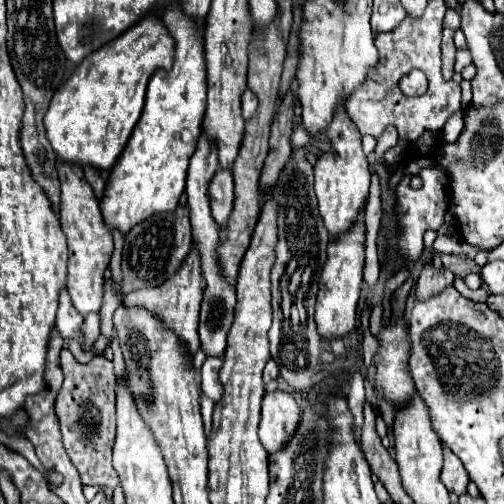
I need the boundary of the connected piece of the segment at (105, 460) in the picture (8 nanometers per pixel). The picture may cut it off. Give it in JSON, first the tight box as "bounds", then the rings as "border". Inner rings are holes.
{"bounds":[55,348,119,486],"border":[[[63,348],[61,350],[61,368],[65,374],[65,382],[55,400],[55,414],[61,426],[65,450],[73,462],[73,466],[81,474],[83,484],[103,484],[103,486],[119,486],[119,476],[111,464],[111,448],[115,442],[115,376],[113,364],[105,356],[93,356],[89,364],[79,364],[73,354]]]}

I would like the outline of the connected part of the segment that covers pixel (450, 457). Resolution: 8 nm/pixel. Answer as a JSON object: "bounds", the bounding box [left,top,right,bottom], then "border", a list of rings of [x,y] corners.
{"bounds":[441,446,469,496],"border":[[[443,446],[443,458],[445,458],[445,464],[443,464],[443,470],[441,470],[441,482],[445,484],[445,488],[449,492],[453,492],[457,496],[465,494],[469,476],[465,472],[463,464],[457,460],[457,456],[447,446]]]}

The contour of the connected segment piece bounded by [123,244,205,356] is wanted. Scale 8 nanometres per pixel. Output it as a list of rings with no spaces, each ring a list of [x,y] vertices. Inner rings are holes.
[[[193,244],[187,258],[183,260],[181,268],[175,272],[173,278],[165,280],[161,286],[127,294],[123,304],[125,306],[143,306],[149,312],[153,312],[157,318],[161,318],[165,322],[167,328],[171,328],[187,344],[189,354],[193,356],[199,346],[197,324],[199,324],[199,306],[201,306],[201,298],[203,298],[203,288],[205,288],[205,284],[203,284],[203,274],[201,274],[201,264],[199,264],[199,252],[195,252],[195,244]]]

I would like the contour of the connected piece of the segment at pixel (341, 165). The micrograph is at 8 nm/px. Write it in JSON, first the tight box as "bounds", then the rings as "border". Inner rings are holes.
{"bounds":[315,104,371,238],"border":[[[339,104],[339,108],[335,108],[335,120],[331,120],[325,136],[333,144],[333,150],[323,152],[315,164],[315,194],[319,200],[319,214],[331,238],[335,238],[353,226],[353,220],[365,206],[371,182],[369,182],[369,162],[361,148],[361,136],[355,124],[347,120],[345,104]]]}

